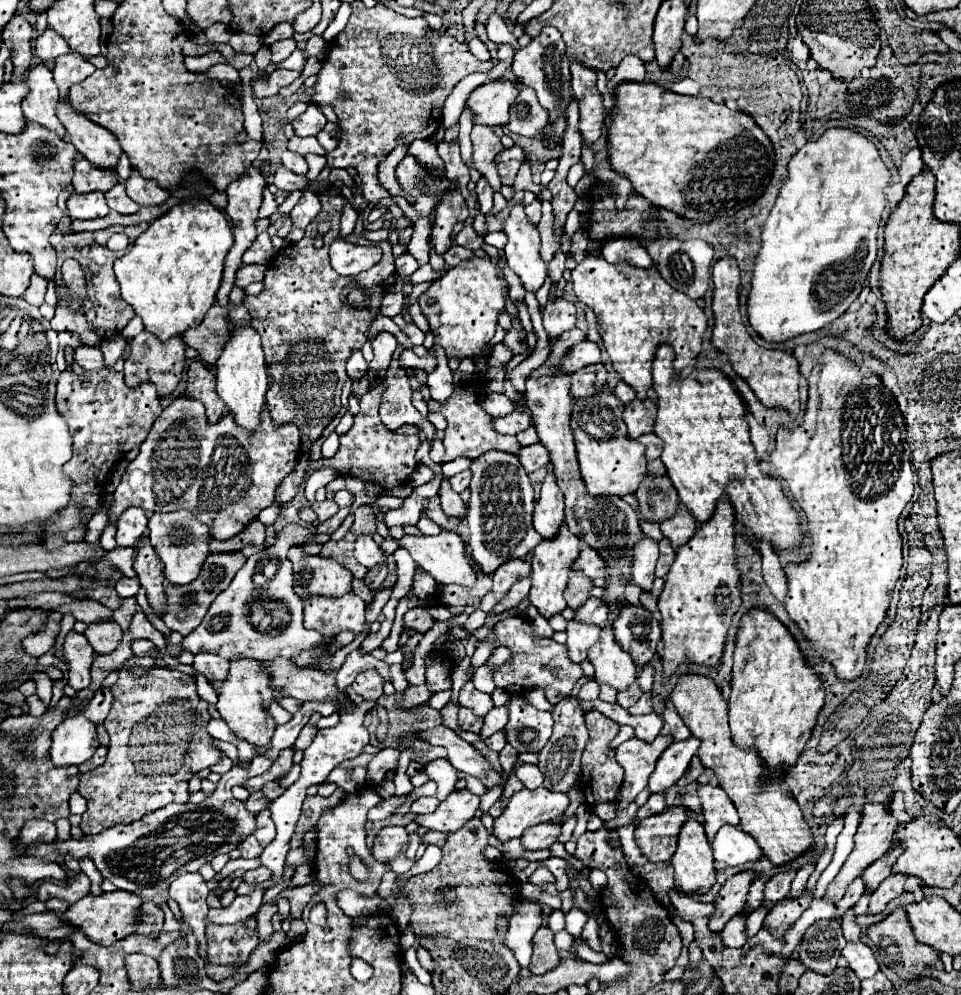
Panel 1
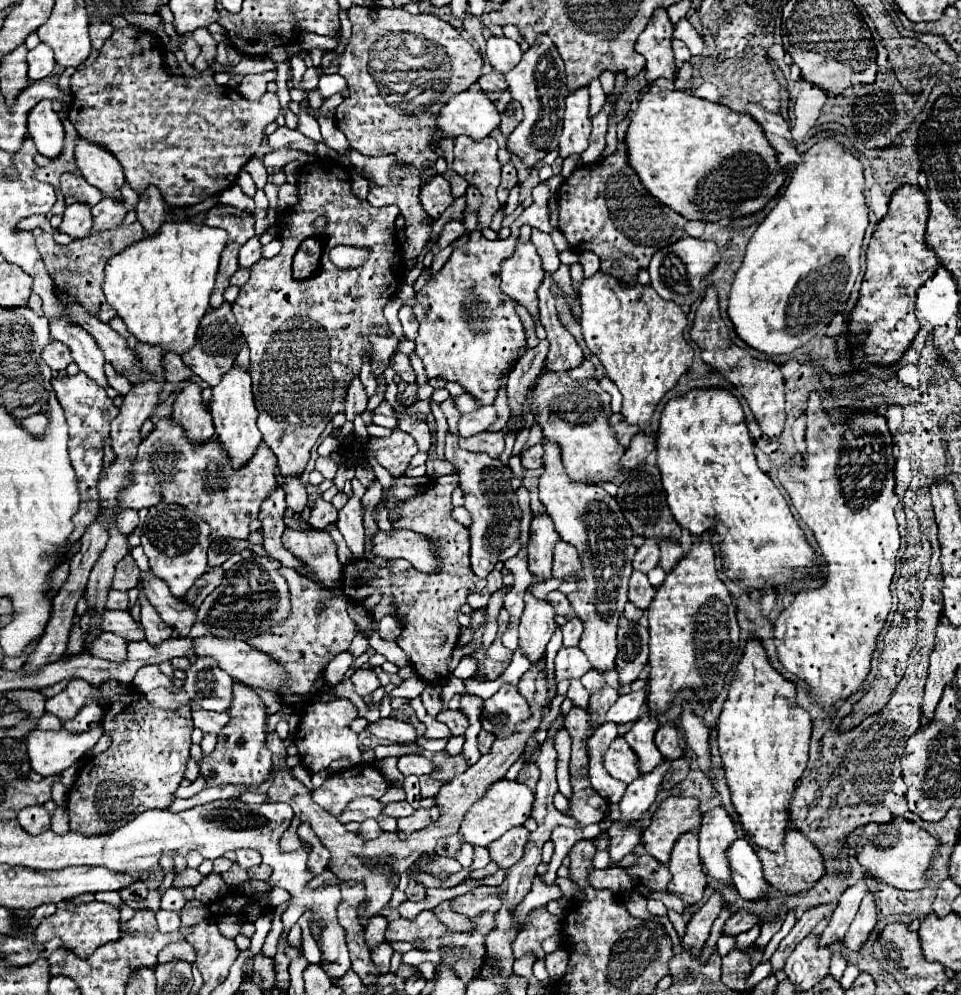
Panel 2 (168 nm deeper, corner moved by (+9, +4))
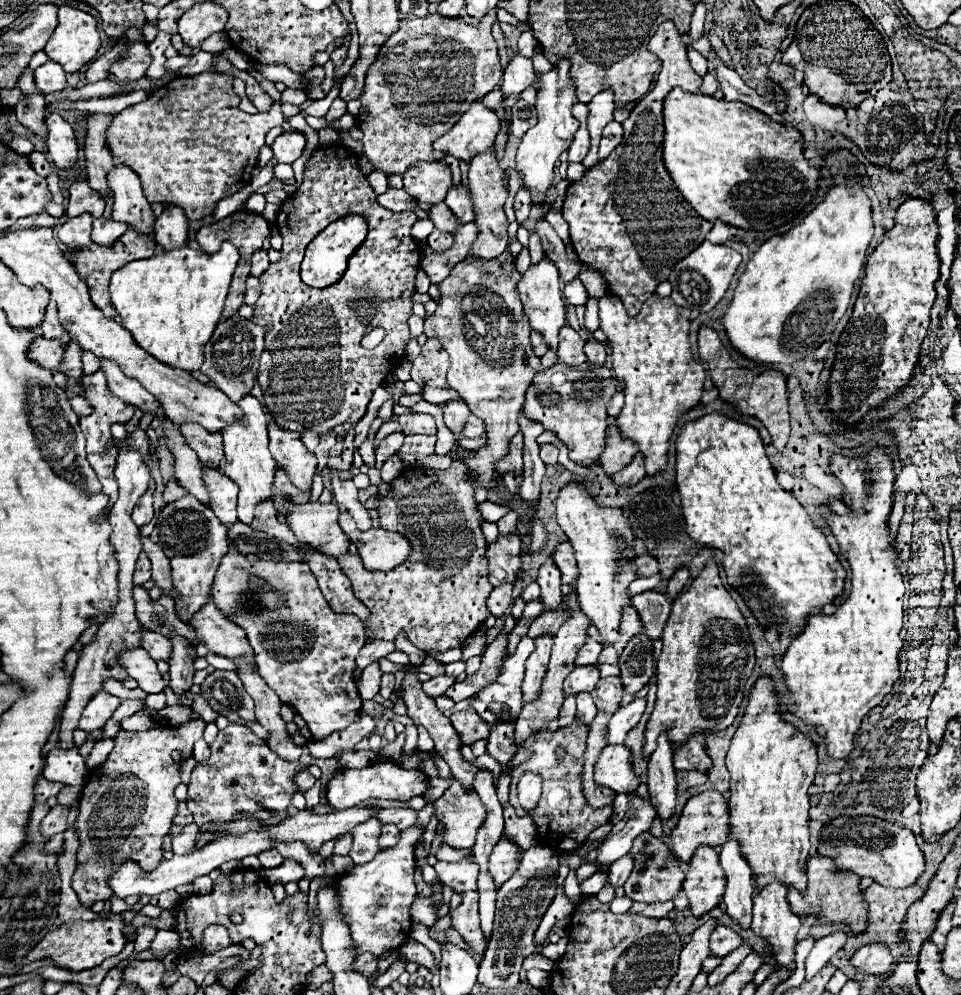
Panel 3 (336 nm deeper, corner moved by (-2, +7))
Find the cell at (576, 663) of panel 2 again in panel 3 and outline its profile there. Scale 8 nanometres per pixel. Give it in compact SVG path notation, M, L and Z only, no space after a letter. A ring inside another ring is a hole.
M588 664L588 666L574 666L574 670L566 676L564 680L564 692L566 694L578 694L578 692L590 692L596 688L600 680L598 666Z

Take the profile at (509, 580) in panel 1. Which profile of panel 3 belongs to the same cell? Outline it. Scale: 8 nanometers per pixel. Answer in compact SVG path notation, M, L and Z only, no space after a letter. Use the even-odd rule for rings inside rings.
M504 582L504 584L496 586L490 592L486 604L488 604L488 610L490 610L492 616L496 616L496 618L498 616L504 616L506 610L510 608L510 604L512 604L512 584L510 582Z

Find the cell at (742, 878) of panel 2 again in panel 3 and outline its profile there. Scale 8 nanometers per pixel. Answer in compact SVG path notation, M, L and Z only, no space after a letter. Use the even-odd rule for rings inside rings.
M774 880L766 884L764 888L754 890L754 918L752 918L752 930L760 936L764 936L772 944L772 956L776 956L778 966L786 966L790 970L796 968L794 964L794 946L796 946L796 934L800 928L800 918L790 910L788 898L786 898L786 888Z

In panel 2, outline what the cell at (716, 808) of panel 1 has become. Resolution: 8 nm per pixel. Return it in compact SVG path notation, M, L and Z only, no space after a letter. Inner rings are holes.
M715 807L703 815L699 829L699 857L711 883L719 881L727 887L733 887L731 867L727 867L727 847L737 837L739 835L733 827L733 821L723 807Z

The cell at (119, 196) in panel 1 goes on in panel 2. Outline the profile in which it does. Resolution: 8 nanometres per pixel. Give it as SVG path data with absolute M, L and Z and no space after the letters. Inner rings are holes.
M103 197L91 209L91 215L93 215L93 229L95 231L107 231L107 229L115 229L123 223L127 209L125 209L125 203L115 201L111 197Z

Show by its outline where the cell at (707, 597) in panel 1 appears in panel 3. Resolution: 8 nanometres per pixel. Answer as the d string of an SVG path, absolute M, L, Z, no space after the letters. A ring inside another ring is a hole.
M710 558L702 572L690 580L688 588L672 600L672 612L662 632L662 642L664 650L656 662L658 698L654 712L646 724L644 756L650 756L650 752L656 748L658 734L664 730L668 730L672 744L680 744L682 740L686 740L686 736L692 736L696 732L720 732L728 728L736 718L740 702L744 698L746 680L750 678L754 668L754 644L750 640L746 620L738 610L736 600L730 596L718 576L718 566L714 558Z

